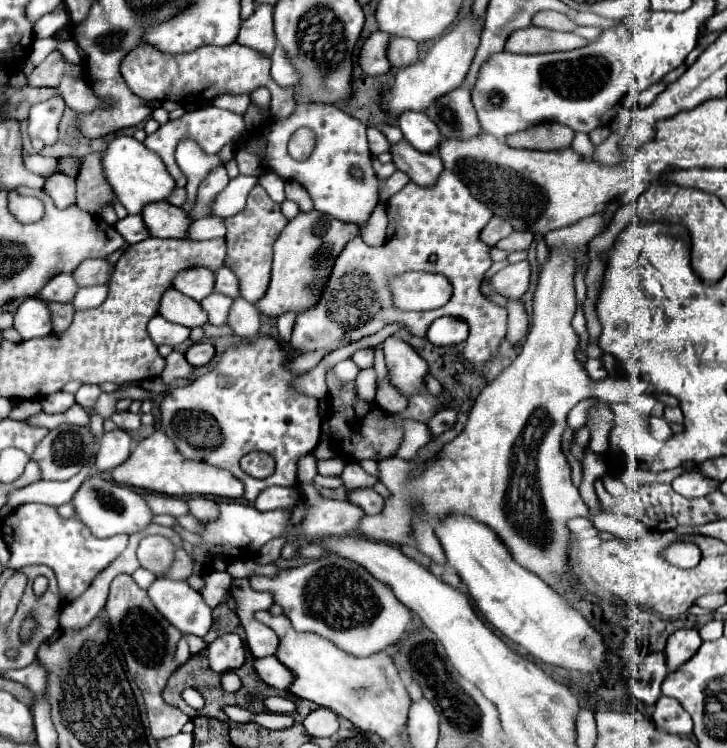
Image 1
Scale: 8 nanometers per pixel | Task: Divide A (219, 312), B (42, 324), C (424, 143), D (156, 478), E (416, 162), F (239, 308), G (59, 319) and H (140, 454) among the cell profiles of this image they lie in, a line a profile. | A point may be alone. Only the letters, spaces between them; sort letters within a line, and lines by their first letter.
A
B
C
D H
E
F
G

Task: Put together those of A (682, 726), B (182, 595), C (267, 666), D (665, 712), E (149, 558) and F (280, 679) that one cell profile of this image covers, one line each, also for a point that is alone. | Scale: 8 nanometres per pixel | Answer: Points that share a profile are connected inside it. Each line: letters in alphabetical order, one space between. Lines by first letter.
A D
B
C F
E

